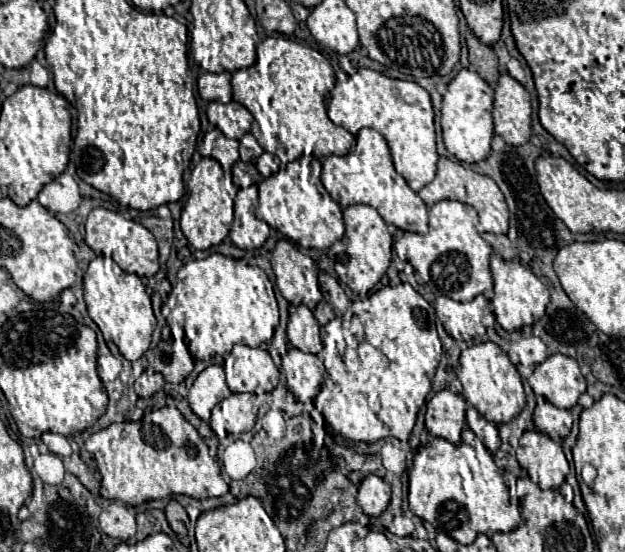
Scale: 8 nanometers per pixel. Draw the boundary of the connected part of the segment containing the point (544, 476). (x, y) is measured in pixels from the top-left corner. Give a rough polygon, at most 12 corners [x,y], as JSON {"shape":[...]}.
{"shape":[[526,431],[518,463],[542,489],[570,471],[562,445]]}

